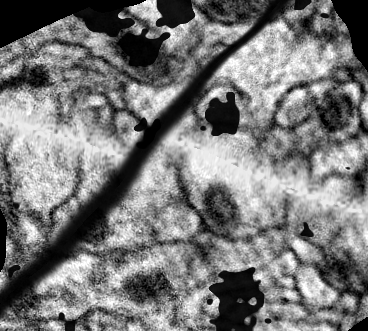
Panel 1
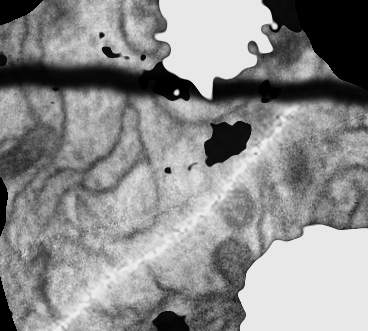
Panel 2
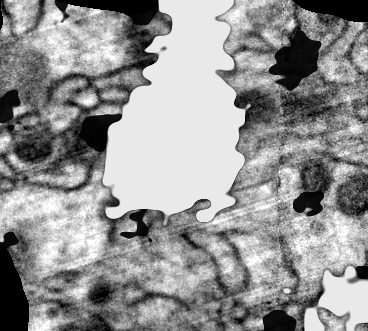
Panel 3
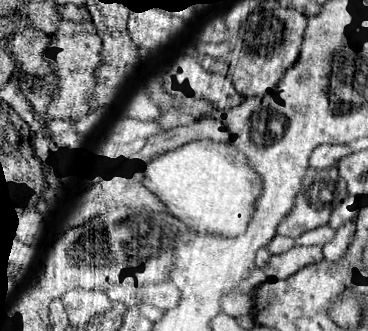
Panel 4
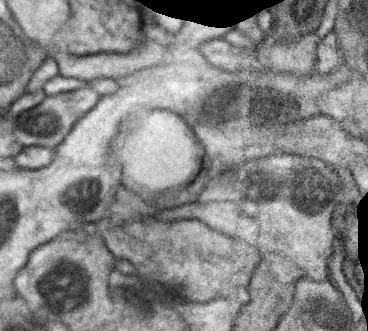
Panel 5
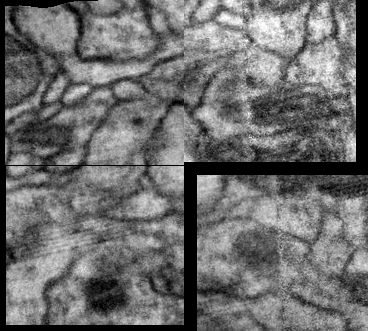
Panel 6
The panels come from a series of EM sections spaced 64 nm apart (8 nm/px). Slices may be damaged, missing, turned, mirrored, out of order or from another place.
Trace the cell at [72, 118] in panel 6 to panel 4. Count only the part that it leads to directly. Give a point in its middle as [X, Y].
[321, 190]

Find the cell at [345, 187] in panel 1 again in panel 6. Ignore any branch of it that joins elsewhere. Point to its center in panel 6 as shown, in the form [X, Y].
[77, 92]

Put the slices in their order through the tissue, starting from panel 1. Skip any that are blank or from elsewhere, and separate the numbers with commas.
1, 2, 3, 4, 5, 6

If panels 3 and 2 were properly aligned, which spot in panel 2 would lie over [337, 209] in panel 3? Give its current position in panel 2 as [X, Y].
[211, 244]

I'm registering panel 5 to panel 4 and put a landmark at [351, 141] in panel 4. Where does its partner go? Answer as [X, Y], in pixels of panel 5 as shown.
[5, 167]

